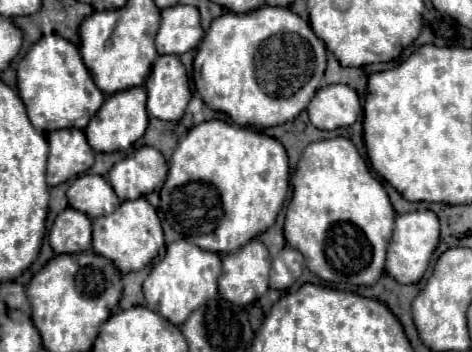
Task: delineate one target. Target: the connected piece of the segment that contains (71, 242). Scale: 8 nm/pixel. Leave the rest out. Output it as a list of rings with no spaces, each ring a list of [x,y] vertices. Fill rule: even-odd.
[[[75,208],[63,210],[55,218],[49,244],[55,254],[77,254],[91,250],[91,220]]]

